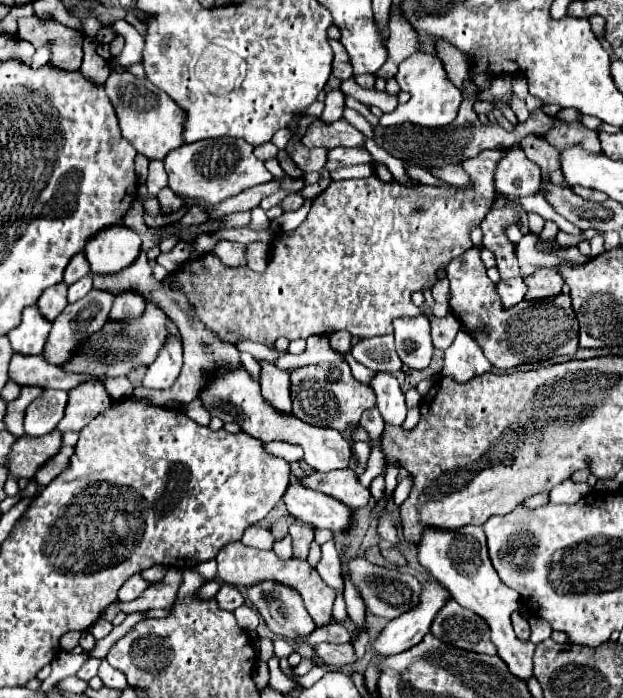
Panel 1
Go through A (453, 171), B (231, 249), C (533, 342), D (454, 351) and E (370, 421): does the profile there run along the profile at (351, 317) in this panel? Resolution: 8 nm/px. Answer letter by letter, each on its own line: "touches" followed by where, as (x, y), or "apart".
A: touches (456, 184)
B: touches (224, 261)
C: touches (457, 256)
D: apart
E: apart

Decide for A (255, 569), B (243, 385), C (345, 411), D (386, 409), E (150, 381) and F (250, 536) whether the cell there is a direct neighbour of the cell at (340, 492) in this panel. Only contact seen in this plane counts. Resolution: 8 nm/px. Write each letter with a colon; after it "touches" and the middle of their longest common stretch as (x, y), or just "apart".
A: apart
B: touches (332, 471)
C: apart
D: apart
E: apart
F: apart

